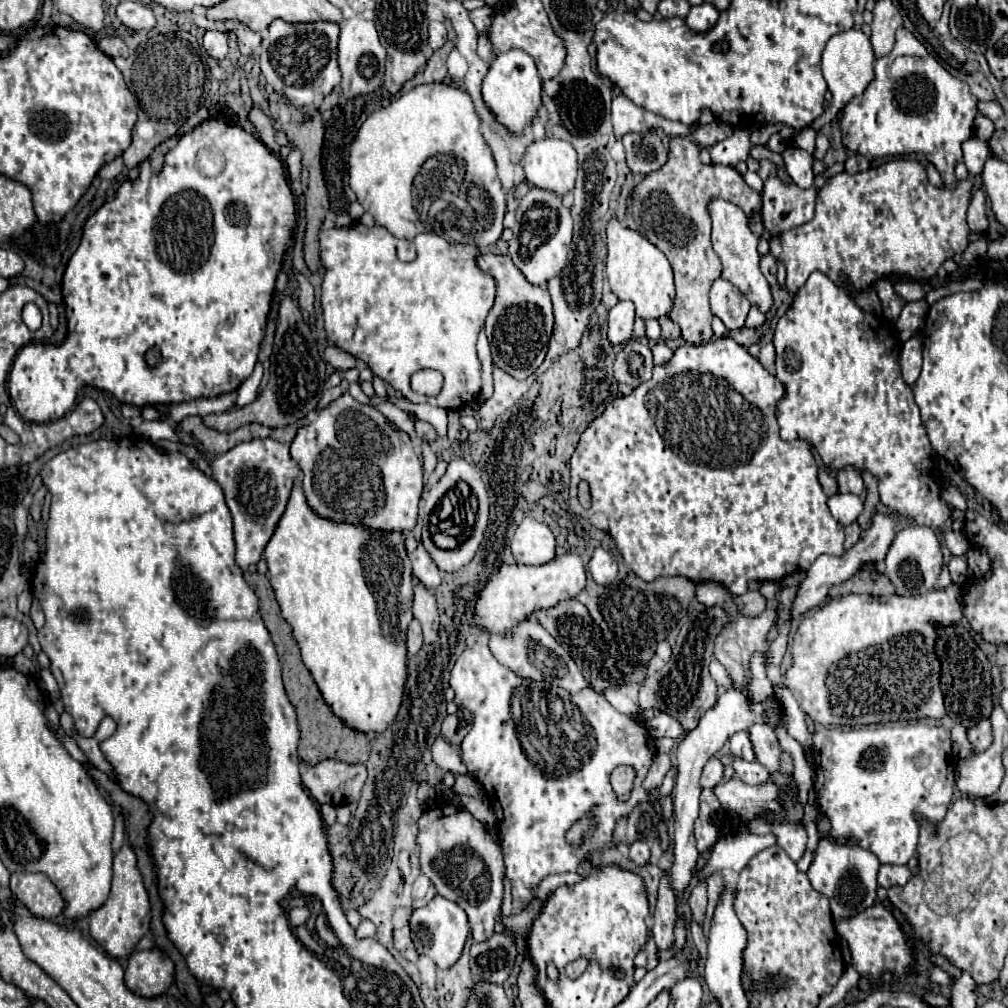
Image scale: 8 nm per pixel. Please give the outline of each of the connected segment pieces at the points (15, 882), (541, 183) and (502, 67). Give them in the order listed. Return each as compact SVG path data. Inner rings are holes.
M11 874L11 892L37 918L53 920L63 914L65 902L53 882L43 874Z
M545 138L533 142L523 158L525 180L553 194L567 194L575 186L577 152L565 140Z
M509 50L497 54L489 72L483 80L483 102L493 112L497 122L505 126L511 134L521 134L535 118L541 106L541 78L535 68L535 62L523 50Z

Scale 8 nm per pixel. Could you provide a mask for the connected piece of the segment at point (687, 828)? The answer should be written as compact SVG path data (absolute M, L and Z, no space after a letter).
M753 652L751 660L749 660L749 682L743 684L741 688L731 686L729 690L723 690L717 698L717 702L701 716L699 724L687 732L683 736L683 740L679 742L677 748L677 760L679 760L679 774L677 774L677 782L673 788L673 804L675 804L675 860L671 866L671 878L673 878L673 892L677 902L683 900L683 894L687 892L691 878L693 878L693 868L697 866L697 858L699 852L695 852L695 838L693 838L693 824L695 824L695 816L699 816L699 772L703 770L703 766L709 762L711 756L715 756L723 744L739 730L747 730L753 724L765 724L769 722L765 716L765 708L763 702L767 700L767 696L773 694L773 686L767 678L767 670L765 670L765 654L763 652Z

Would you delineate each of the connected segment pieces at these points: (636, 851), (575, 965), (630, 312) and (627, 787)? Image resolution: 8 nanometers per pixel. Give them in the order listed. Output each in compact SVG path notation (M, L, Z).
M637 840L635 844L631 844L629 848L629 858L637 864L637 866L645 866L649 860L649 846L641 840Z
M579 958L566 966L566 975L571 979L579 977L587 968L589 961L585 958Z
M619 302L609 310L609 342L613 346L625 344L633 336L635 306L631 302Z
M617 766L611 772L611 786L617 800L621 802L629 800L629 794L633 790L633 780L635 780L635 770L631 766Z

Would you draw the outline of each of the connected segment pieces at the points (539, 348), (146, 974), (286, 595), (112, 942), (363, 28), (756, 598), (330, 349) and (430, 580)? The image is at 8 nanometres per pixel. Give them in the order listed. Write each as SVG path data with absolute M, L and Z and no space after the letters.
M481 254L477 258L477 266L497 282L495 304L485 322L493 364L509 376L525 380L541 366L547 354L547 344L553 332L553 310L549 292L547 288L535 288L533 284L529 284L509 256Z
M153 950L133 952L125 970L125 984L131 992L145 998L161 996L173 982L173 962L169 956Z
M297 480L287 510L277 524L273 538L265 548L269 580L275 590L275 600L281 616L293 628L293 638L299 644L301 660L311 672L323 700L337 718L351 730L363 734L381 734L391 728L407 680L407 626L413 620L413 576L411 562L405 552L401 532L375 532L353 524L335 524L323 520L307 508L301 482Z
M125 844L113 858L113 886L107 902L89 916L89 928L93 940L113 958L125 958L133 952L137 942L149 932L151 906L137 870L135 852Z
M357 14L355 18L343 20L339 28L341 28L339 46L337 46L337 62L341 70L339 92L345 98L357 98L375 92L381 86L385 72L385 48L379 42L375 24L371 20L363 20L363 16Z
M749 590L743 596L731 596L731 598L733 598L733 604L737 606L737 610L749 618L759 616L767 604L767 600L757 590Z
M327 346L327 348L323 350L323 358L325 358L331 366L335 366L335 368L339 368L339 370L347 370L347 368L353 368L353 366L355 366L355 358L353 358L351 354L339 350L337 346Z
M419 544L419 548L415 550L415 560L411 562L413 562L413 576L419 584L423 584L429 590L441 584L441 572L439 568L435 568L431 556L427 556L427 550L423 548L423 544Z

